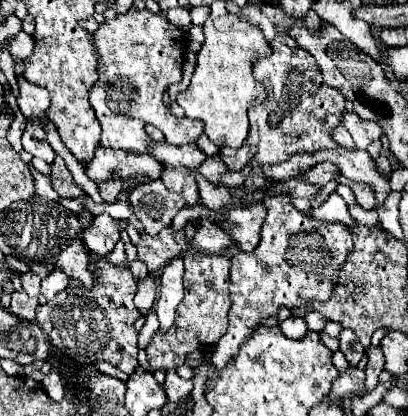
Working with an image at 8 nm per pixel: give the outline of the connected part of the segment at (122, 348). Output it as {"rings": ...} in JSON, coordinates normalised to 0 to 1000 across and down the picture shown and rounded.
{"rings":[[[248,632],[238,656],[243,680],[223,700],[159,695],[110,733],[91,738],[91,776],[120,820],[189,873],[228,877],[238,868],[262,868],[297,882],[306,897],[321,897],[341,882],[336,796],[326,791],[326,776],[341,762],[341,748],[326,733],[336,671],[316,656],[316,647],[277,642],[267,632]]]}

